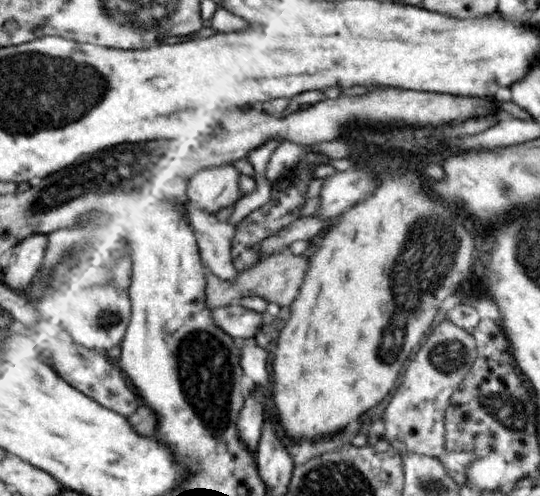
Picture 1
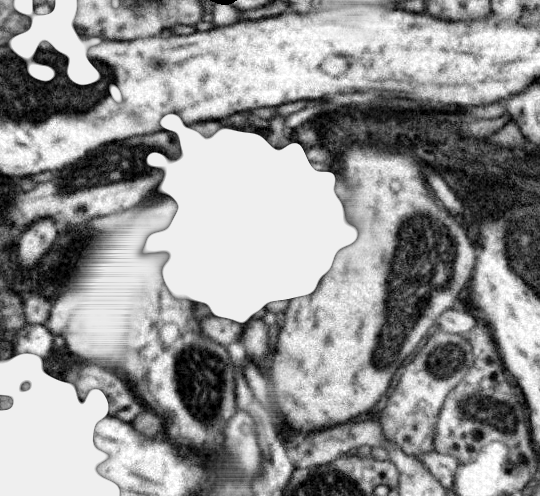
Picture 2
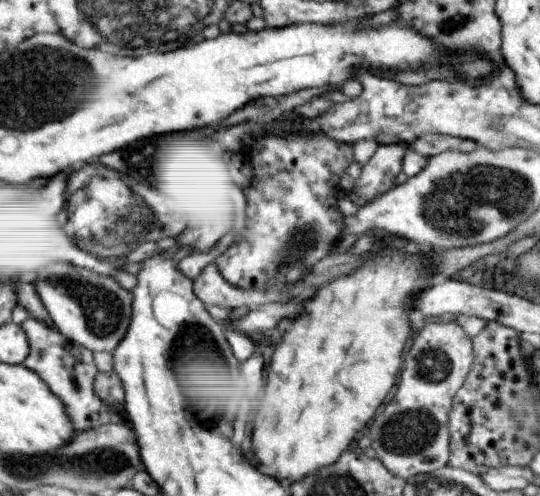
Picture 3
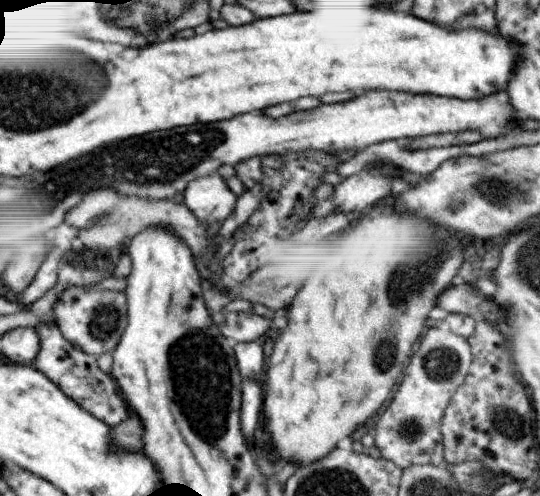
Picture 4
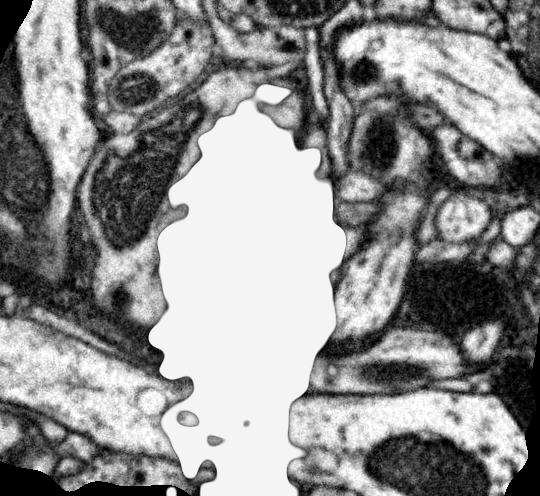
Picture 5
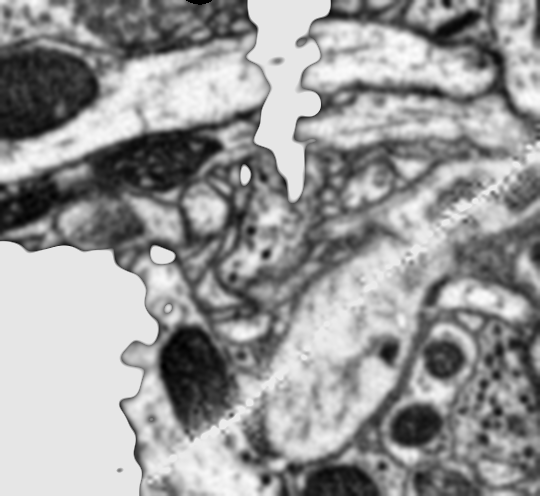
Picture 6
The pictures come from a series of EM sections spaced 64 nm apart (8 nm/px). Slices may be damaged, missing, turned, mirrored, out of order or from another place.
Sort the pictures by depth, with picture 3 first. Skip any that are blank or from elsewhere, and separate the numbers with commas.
3, 6, 4, 1, 2, 5

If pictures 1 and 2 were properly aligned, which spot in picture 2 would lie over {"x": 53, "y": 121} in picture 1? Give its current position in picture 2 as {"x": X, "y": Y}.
{"x": 58, "y": 114}

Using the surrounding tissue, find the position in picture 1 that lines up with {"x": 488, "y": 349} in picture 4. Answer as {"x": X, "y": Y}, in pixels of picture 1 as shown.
{"x": 493, "y": 342}

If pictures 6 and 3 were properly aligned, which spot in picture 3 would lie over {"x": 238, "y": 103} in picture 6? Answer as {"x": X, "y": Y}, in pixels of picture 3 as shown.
{"x": 244, "y": 98}

